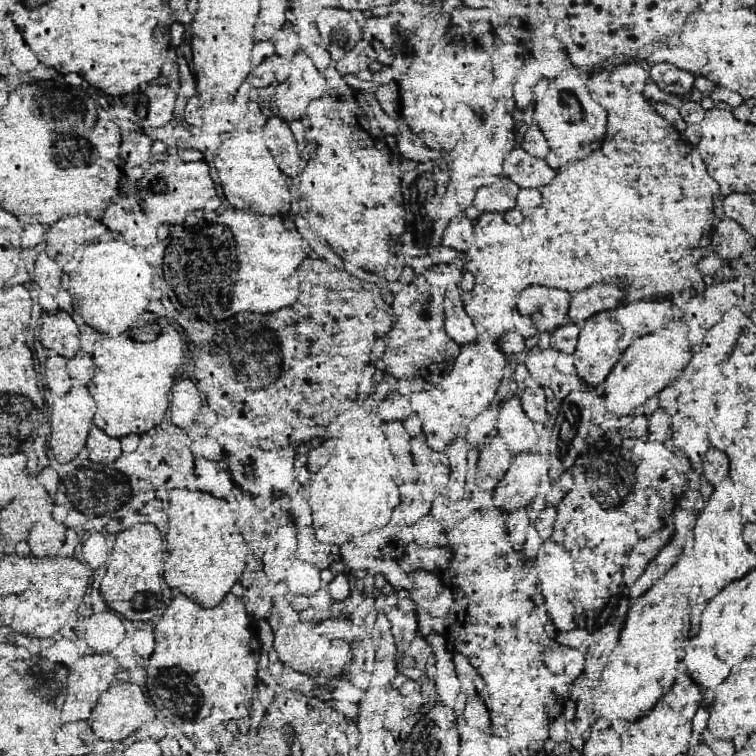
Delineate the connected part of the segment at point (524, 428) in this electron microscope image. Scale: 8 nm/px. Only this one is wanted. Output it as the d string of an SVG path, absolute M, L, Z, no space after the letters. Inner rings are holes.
M510 397L498 407L498 433L512 453L530 453L534 449L534 423L522 411L518 397Z

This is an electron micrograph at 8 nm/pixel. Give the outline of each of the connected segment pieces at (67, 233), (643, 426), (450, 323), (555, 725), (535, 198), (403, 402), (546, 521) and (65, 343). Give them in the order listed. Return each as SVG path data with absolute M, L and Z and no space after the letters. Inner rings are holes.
M86 215L62 217L52 227L48 227L44 235L46 253L52 261L64 267L78 245L100 239L100 233L102 233L102 239L106 239L104 237L106 231L96 221L90 221Z
M640 413L640 415L632 417L632 419L630 419L628 429L630 429L634 435L644 437L644 435L646 435L646 431L648 431L648 415L646 415L646 413Z
M448 287L446 299L444 299L444 309L446 309L446 329L444 329L446 335L452 341L456 341L458 345L474 343L476 329L462 307L462 297L460 297L458 287Z
M564 717L554 719L549 725L548 740L555 744L563 741L566 735L566 727L564 727L564 725L566 725L566 719L564 719Z
M520 189L516 207L520 209L522 215L530 215L536 207L540 205L540 191L538 189Z
M390 393L380 405L378 405L378 417L388 421L404 421L412 413L412 405L406 397L400 397L398 393Z
M546 505L546 509L538 515L534 527L540 533L542 539L548 539L554 531L554 523L556 523L556 507L554 505Z
M62 309L44 315L40 345L62 359L70 359L80 351L80 331L74 317Z

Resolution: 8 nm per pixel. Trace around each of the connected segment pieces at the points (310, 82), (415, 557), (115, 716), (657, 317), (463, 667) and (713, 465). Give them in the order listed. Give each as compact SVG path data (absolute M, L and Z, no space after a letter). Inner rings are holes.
M304 51L290 59L290 77L286 83L278 85L274 103L284 121L300 119L306 113L308 103L326 95L326 83L322 75L314 69Z
M410 543L398 563L400 563L402 571L414 573L418 569L438 569L440 565L444 565L448 561L448 557L450 557L450 551L446 547L440 547L440 543L436 543L432 547Z
M112 679L110 687L104 691L104 695L98 699L94 707L94 715L90 717L92 731L98 739L102 741L122 741L124 737L132 735L138 731L144 723L152 719L152 711L149 705L149 699L144 691L137 685L130 685L118 679Z
M642 299L636 303L620 305L612 311L602 311L602 313L594 315L592 319L588 319L582 325L582 331L578 337L578 349L574 353L574 363L576 363L578 375L584 377L586 381L590 381L592 385L606 381L606 377L614 369L616 361L620 359L622 351L626 351L628 345L632 341L636 341L640 335L650 333L658 327L664 327L669 322L669 315L668 303L657 299Z
M454 653L454 667L456 667L458 681L460 681L460 691L456 695L456 705L464 707L468 689L472 687L472 681L474 681L474 669L472 669L468 657L466 655L460 655L460 653Z
M710 447L708 453L704 455L704 461L700 465L700 473L702 477L710 483L710 485L720 485L728 479L728 471L730 471L730 463L728 463L728 455L724 455L724 451Z

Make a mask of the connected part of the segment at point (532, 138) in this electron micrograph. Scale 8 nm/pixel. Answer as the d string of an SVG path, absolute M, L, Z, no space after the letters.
M530 125L524 139L522 139L522 149L528 151L534 157L544 157L548 153L548 141L544 139L542 131L536 125Z

